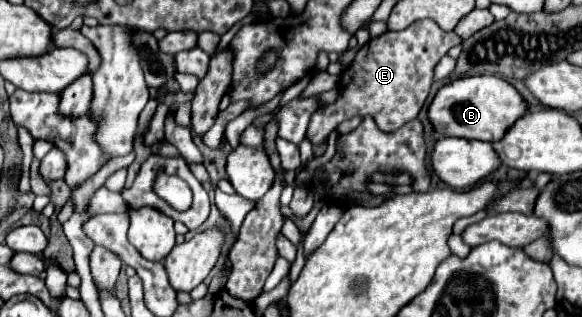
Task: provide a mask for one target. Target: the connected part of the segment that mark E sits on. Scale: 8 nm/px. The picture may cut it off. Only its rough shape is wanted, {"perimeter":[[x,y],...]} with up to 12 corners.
{"perimeter":[[432,19],[370,39],[312,115],[318,147],[354,115],[418,117],[436,63],[462,39]]}

